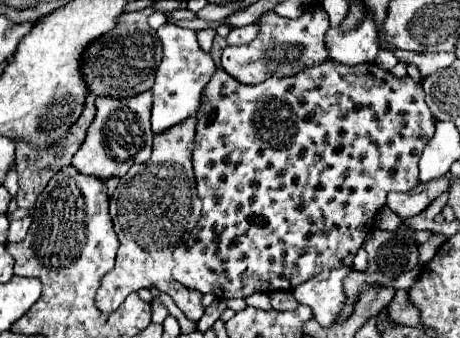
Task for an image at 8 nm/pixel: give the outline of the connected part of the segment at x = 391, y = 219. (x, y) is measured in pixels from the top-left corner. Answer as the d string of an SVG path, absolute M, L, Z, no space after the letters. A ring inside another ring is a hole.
M389 207L381 209L381 213L377 213L377 227L379 229L397 229L399 223L401 223L401 219Z

